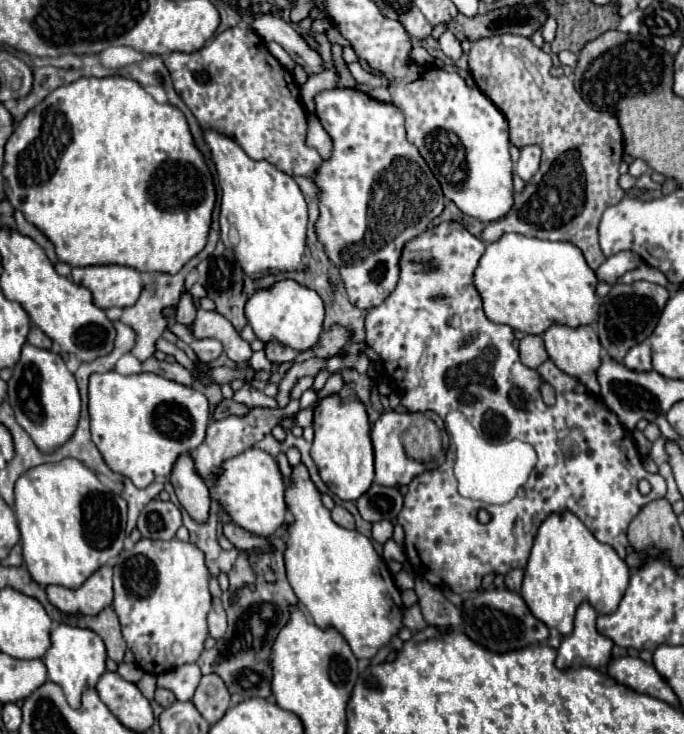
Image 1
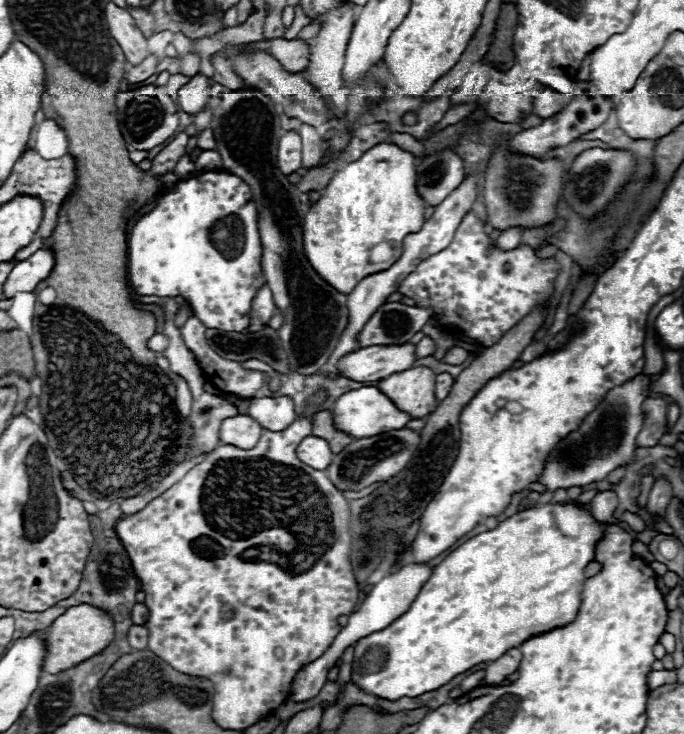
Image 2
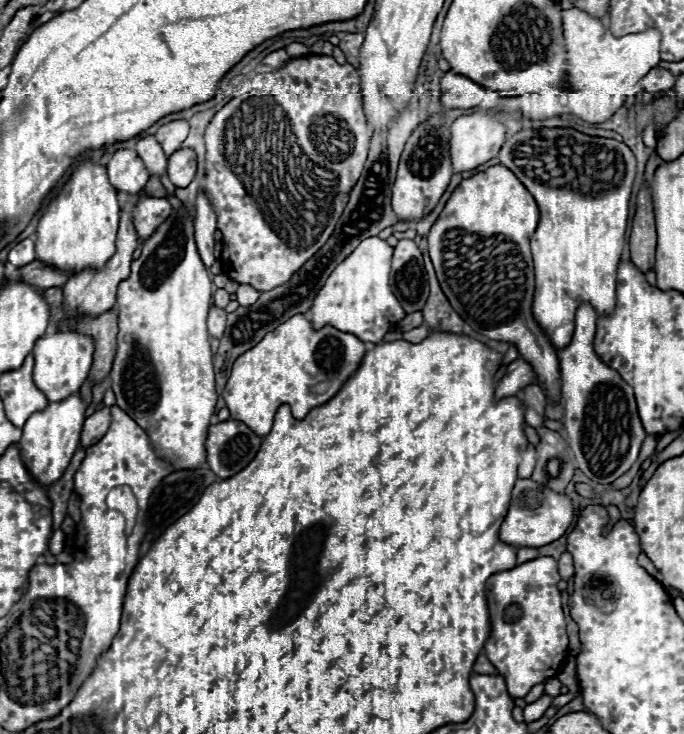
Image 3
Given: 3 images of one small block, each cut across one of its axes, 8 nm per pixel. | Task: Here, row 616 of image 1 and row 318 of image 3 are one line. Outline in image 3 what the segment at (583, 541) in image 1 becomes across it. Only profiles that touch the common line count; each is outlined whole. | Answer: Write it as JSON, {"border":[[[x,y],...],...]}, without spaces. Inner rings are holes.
{"border":[[[520,128],[504,142],[496,158],[502,166],[510,168],[518,176],[518,180],[538,202],[540,222],[532,234],[532,256],[536,272],[536,294],[532,310],[550,342],[560,350],[572,338],[574,312],[580,302],[590,302],[600,316],[606,316],[614,310],[616,266],[624,246],[628,202],[636,176],[636,158],[632,150],[618,140],[588,136],[574,128]]]}

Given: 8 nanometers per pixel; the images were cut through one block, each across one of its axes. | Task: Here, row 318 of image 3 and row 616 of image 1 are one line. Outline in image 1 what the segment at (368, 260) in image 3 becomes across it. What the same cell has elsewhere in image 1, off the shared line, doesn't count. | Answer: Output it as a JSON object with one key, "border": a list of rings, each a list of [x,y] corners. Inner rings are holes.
{"border":[[[302,462],[292,468],[292,478],[290,484],[286,484],[284,500],[292,514],[292,522],[286,526],[288,538],[284,542],[284,566],[296,598],[300,600],[300,604],[304,604],[306,612],[310,614],[312,622],[316,622],[316,626],[336,626],[336,630],[340,630],[340,634],[344,634],[344,638],[348,640],[356,658],[372,658],[402,628],[400,592],[394,584],[394,578],[386,562],[376,554],[376,550],[364,534],[356,530],[346,530],[332,520],[330,510],[322,504],[320,492],[310,480],[308,468]]]}

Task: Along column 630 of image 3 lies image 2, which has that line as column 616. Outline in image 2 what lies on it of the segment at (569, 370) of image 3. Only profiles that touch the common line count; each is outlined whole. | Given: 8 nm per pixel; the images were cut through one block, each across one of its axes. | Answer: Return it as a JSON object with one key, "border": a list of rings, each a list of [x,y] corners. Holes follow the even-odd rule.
{"border":[[[642,374],[624,386],[610,390],[602,404],[586,416],[584,424],[568,434],[568,438],[550,454],[540,484],[544,484],[546,490],[588,486],[590,482],[606,478],[616,466],[626,464],[636,450],[634,440],[642,430],[642,402],[648,398],[648,384],[648,376]]]}

